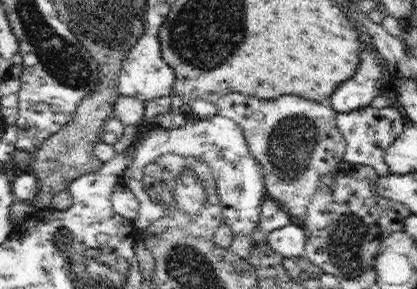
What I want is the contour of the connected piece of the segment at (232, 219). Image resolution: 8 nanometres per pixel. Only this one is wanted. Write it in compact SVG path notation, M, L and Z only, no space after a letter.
M187 113L186 123L182 127L166 129L152 126L135 144L133 162L124 170L120 181L135 194L139 201L139 214L133 221L139 235L150 224L162 219L156 216L156 206L144 190L143 175L145 167L164 154L172 153L184 156L196 156L212 168L216 191L219 194L223 222L235 235L247 234L259 236L259 215L263 201L267 198L263 169L250 155L242 128L234 120L217 113L206 120L197 120Z

